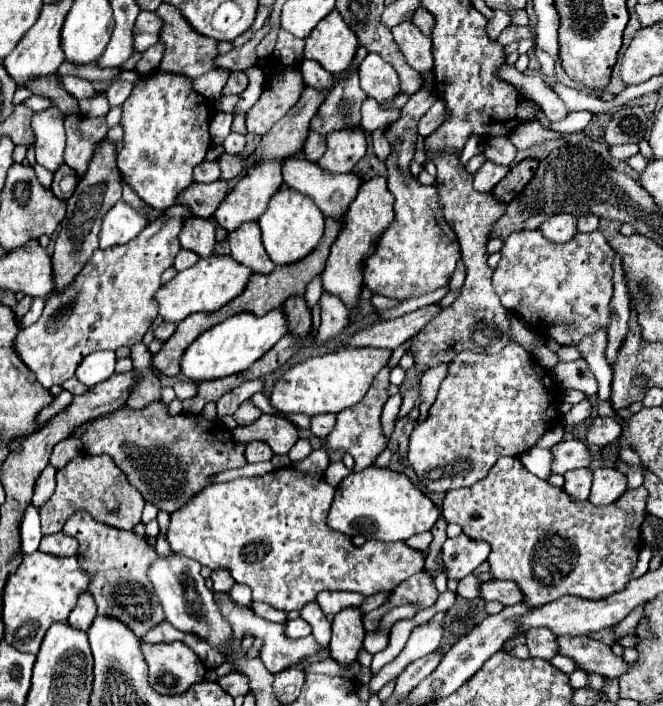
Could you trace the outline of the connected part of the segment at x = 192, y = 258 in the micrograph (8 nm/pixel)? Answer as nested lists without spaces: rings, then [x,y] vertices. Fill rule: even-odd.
[[[180,249],[180,253],[176,255],[176,261],[174,261],[174,269],[176,269],[176,271],[184,271],[184,269],[196,265],[198,259],[200,259],[198,253],[192,253],[192,251],[188,251],[188,249]]]

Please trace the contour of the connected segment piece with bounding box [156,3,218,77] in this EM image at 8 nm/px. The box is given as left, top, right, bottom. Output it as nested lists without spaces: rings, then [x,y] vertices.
[[[162,3],[156,11],[164,19],[160,41],[164,41],[164,45],[166,45],[166,51],[164,51],[164,59],[160,63],[160,69],[182,73],[182,75],[188,75],[188,77],[200,77],[200,75],[208,73],[214,67],[212,65],[212,59],[218,55],[216,53],[216,45],[218,43],[214,39],[210,39],[210,37],[200,35],[198,31],[194,31],[192,25],[186,21],[186,17],[174,5]]]

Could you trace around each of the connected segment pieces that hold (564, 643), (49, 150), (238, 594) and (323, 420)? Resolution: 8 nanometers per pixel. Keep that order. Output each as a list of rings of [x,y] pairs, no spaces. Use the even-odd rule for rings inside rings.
[[[558,637],[560,655],[572,657],[584,671],[600,673],[604,677],[622,677],[632,663],[626,663],[624,657],[612,653],[608,645],[590,641],[586,637]]]
[[[56,107],[38,111],[32,115],[32,131],[36,137],[36,161],[56,171],[64,163],[64,115]]]
[[[236,583],[236,585],[230,589],[230,597],[232,597],[238,605],[244,605],[244,607],[250,607],[250,605],[252,605],[252,591],[250,591],[250,587],[246,587],[246,585]]]
[[[318,415],[318,417],[312,417],[310,421],[310,431],[316,435],[316,437],[326,437],[336,425],[336,415]]]

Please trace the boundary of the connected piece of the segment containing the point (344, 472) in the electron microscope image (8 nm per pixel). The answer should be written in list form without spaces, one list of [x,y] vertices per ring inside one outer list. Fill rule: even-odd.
[[[331,461],[330,465],[327,467],[324,472],[324,479],[330,485],[336,487],[338,485],[338,481],[342,479],[342,477],[348,476],[352,471],[349,470],[342,461]]]

